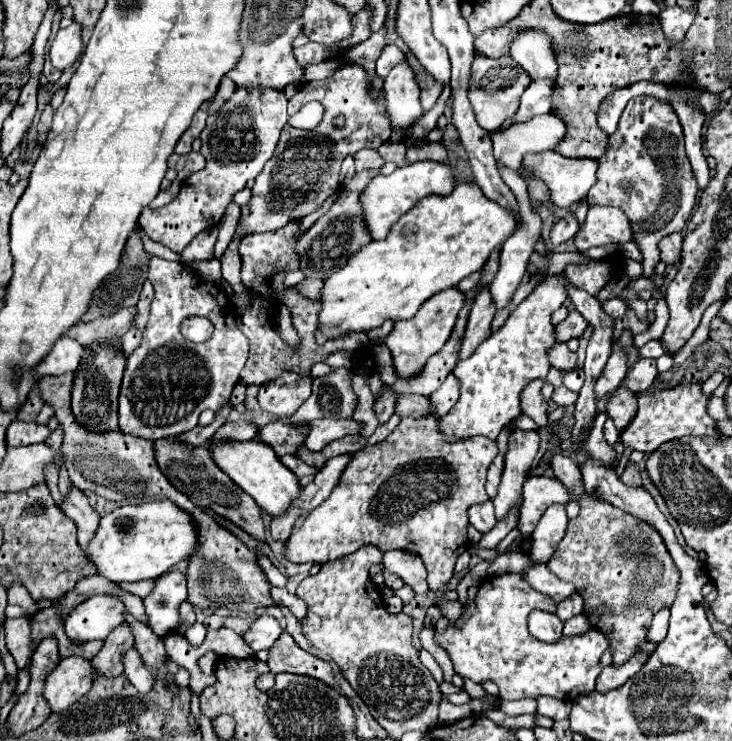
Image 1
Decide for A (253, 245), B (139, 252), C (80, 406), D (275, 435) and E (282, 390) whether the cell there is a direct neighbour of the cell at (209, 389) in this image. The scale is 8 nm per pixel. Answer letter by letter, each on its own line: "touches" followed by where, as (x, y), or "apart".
A: touches (247, 340)
B: touches (148, 267)
C: touches (118, 395)
D: apart
E: apart

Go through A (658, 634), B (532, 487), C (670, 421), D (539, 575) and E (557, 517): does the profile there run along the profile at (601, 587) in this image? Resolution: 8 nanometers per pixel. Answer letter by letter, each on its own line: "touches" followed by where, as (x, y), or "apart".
A: touches (652, 620)
B: touches (562, 483)
C: apart
D: touches (560, 578)
E: touches (559, 541)

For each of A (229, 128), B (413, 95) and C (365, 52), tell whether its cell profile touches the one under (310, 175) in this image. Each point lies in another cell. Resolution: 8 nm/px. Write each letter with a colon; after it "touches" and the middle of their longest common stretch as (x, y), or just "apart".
A: touches (273, 151)
B: touches (386, 116)
C: touches (361, 66)

